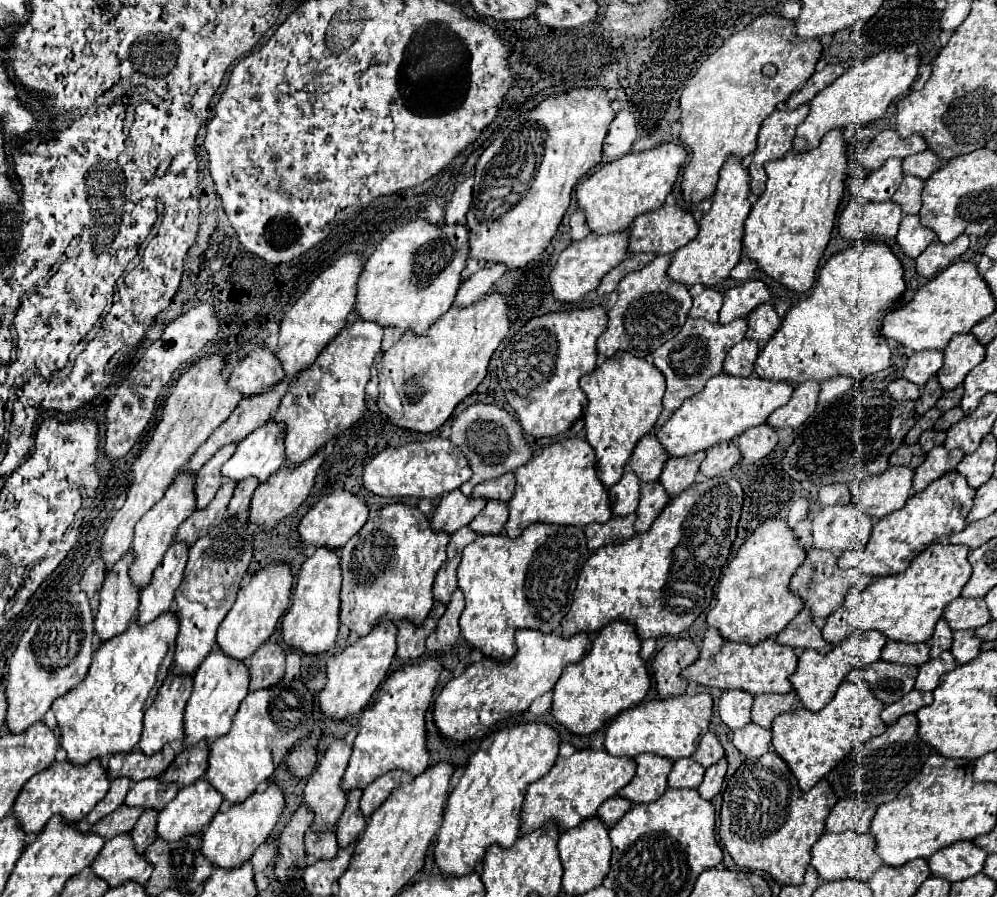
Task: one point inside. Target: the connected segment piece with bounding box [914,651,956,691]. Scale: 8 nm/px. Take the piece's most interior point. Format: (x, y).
(931, 671)

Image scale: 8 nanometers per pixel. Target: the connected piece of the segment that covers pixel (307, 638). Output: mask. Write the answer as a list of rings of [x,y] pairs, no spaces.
[[[316,549],[312,557],[308,557],[298,573],[296,587],[292,591],[292,605],[282,617],[282,639],[290,649],[298,649],[304,655],[320,655],[334,647],[338,637],[338,609],[340,609],[340,559],[336,551]]]

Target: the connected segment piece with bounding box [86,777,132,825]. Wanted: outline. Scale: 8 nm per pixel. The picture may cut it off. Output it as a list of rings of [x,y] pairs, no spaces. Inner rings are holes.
[[[124,777],[110,781],[110,789],[108,789],[106,797],[92,809],[92,813],[86,817],[86,821],[90,825],[94,825],[96,821],[100,821],[102,817],[106,817],[108,813],[116,811],[124,803],[124,797],[126,797],[130,785],[132,785],[132,781],[130,779],[124,779]]]

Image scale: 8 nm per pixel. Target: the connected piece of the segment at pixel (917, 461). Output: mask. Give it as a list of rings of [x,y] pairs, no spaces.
[[[902,445],[892,457],[890,457],[890,465],[908,465],[910,469],[916,469],[918,465],[922,465],[924,461],[924,453],[920,449],[920,445]]]

